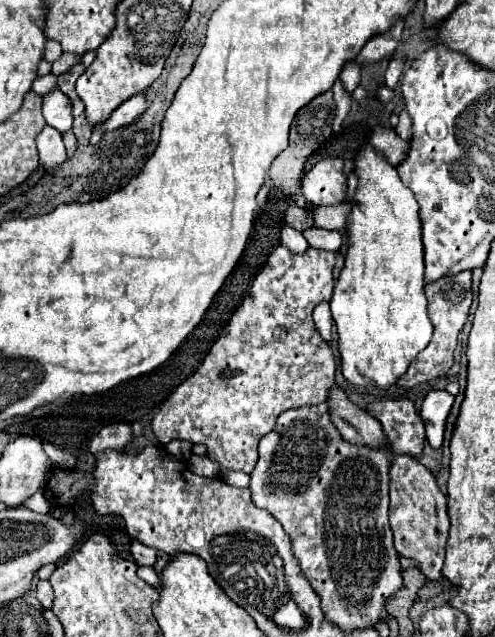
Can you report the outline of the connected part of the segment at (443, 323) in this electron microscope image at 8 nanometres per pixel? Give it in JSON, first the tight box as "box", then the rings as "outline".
{"box":[399,272,471,386],"outline":[[[459,272],[455,276],[445,276],[437,282],[431,282],[425,286],[425,296],[427,296],[427,314],[433,322],[433,338],[429,342],[429,346],[413,360],[413,364],[409,366],[407,374],[399,380],[399,386],[417,386],[423,382],[429,382],[433,378],[445,376],[449,372],[449,368],[453,366],[453,350],[457,346],[457,336],[463,330],[467,316],[469,316],[469,308],[471,308],[471,272]]]}

